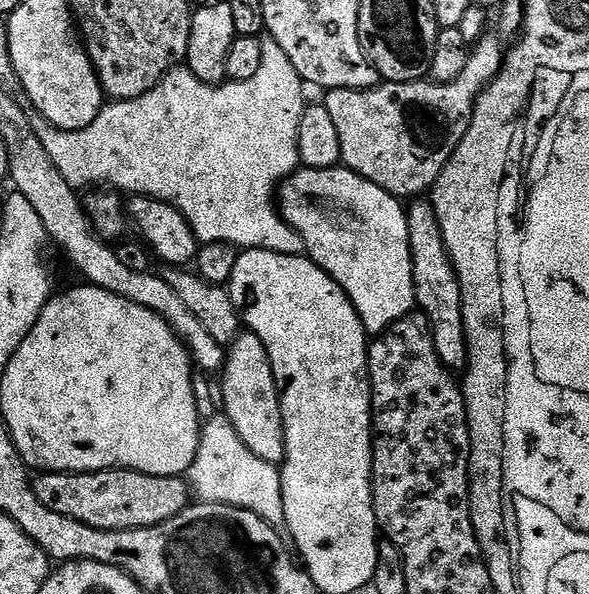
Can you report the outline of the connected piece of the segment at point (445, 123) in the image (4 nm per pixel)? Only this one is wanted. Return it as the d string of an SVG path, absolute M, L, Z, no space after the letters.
M492 33L485 34L471 48L466 69L449 83L390 83L369 86L367 91L334 89L322 99L326 113L334 121L340 142L343 166L366 181L386 189L394 198L412 201L431 192L442 169L454 157L472 120L476 98L500 74L504 43Z

